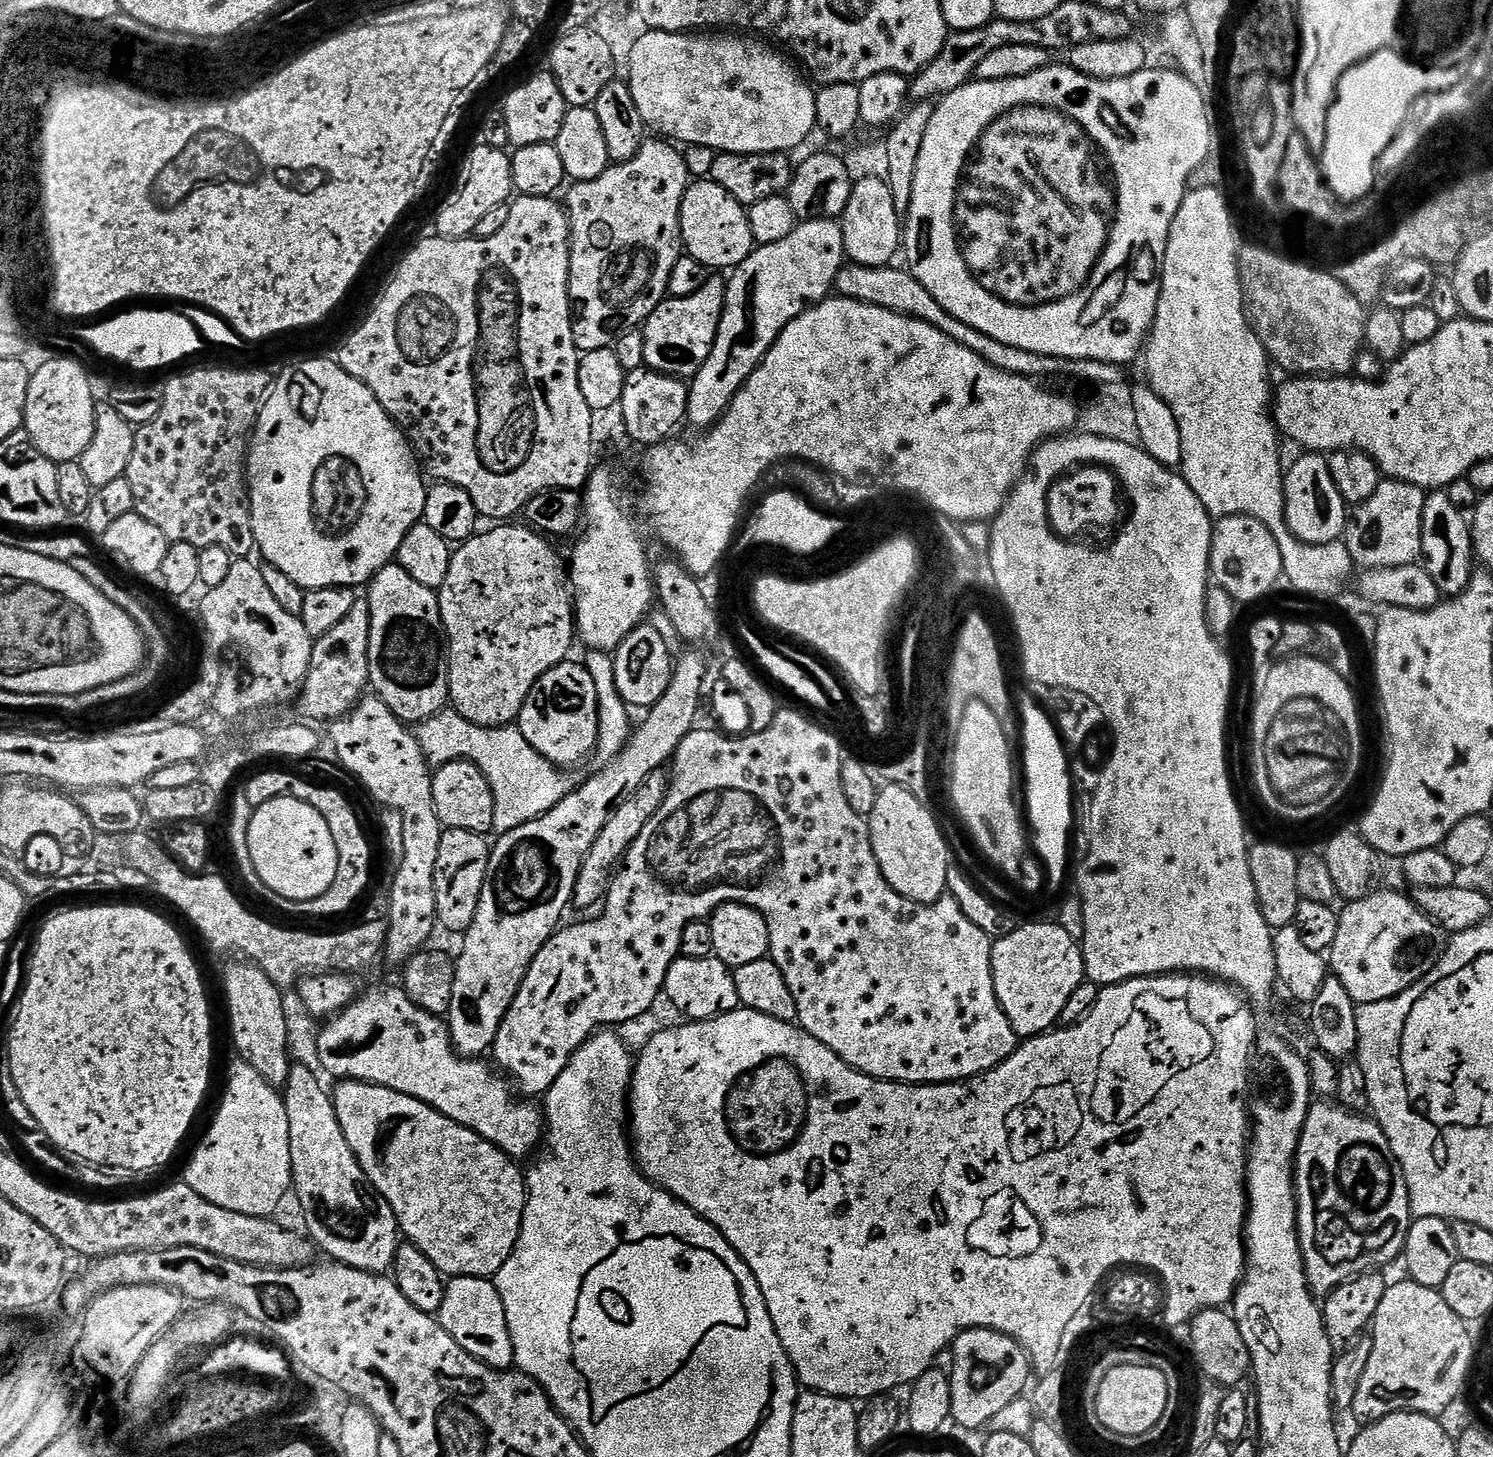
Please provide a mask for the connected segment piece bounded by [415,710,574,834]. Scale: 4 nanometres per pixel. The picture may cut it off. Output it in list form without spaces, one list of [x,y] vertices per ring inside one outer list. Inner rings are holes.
[[[445,710],[438,713],[437,716],[431,716],[429,720],[423,720],[422,723],[415,729],[416,740],[422,746],[424,751],[424,756],[428,759],[429,765],[439,766],[442,764],[449,764],[455,760],[469,760],[471,764],[476,764],[478,770],[482,770],[482,774],[486,774],[486,782],[490,782],[490,790],[494,794],[494,814],[496,815],[496,827],[495,831],[497,833],[503,834],[514,830],[518,826],[522,826],[526,822],[530,822],[534,818],[538,818],[542,814],[546,814],[554,806],[558,806],[558,802],[562,802],[562,798],[566,798],[569,792],[573,791],[574,783],[567,771],[561,770],[556,767],[556,765],[550,763],[546,758],[542,758],[542,754],[538,754],[538,750],[534,750],[530,746],[530,742],[526,742],[526,738],[522,738],[519,727],[516,726],[501,726],[498,728],[484,728],[480,724],[471,724],[466,718],[462,718],[455,710]]]

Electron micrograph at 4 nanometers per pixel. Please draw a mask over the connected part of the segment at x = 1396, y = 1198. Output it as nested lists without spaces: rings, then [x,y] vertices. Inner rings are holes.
[[[1316,1102],[1313,1103],[1312,1109],[1308,1112],[1308,1120],[1304,1124],[1304,1129],[1300,1135],[1300,1144],[1296,1147],[1296,1158],[1294,1161],[1294,1183],[1296,1186],[1296,1225],[1300,1231],[1300,1249],[1304,1255],[1304,1269],[1308,1271],[1308,1286],[1312,1289],[1317,1297],[1324,1298],[1334,1291],[1338,1286],[1347,1284],[1349,1280],[1354,1280],[1358,1276],[1375,1273],[1377,1270],[1384,1270],[1388,1264],[1388,1260],[1384,1256],[1388,1256],[1392,1251],[1397,1251],[1398,1238],[1403,1238],[1408,1234],[1408,1227],[1413,1222],[1412,1207],[1410,1206],[1410,1190],[1406,1186],[1406,1178],[1402,1166],[1398,1162],[1398,1158],[1394,1154],[1394,1150],[1390,1146],[1390,1138],[1386,1138],[1386,1134],[1382,1130],[1382,1126],[1371,1115],[1355,1116],[1352,1112],[1347,1112],[1344,1108],[1339,1108],[1336,1102]],[[1320,1203],[1337,1204],[1340,1208],[1357,1208],[1360,1212],[1344,1212],[1340,1216],[1340,1220],[1327,1220],[1320,1212],[1314,1209]],[[1337,1240],[1341,1244],[1340,1252],[1320,1252],[1320,1244],[1332,1244]],[[1376,1248],[1380,1248],[1380,1252],[1384,1256],[1375,1256]]]

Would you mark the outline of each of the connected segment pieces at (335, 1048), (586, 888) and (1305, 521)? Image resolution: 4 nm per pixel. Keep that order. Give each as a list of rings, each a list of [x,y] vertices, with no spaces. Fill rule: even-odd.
[[[403,987],[361,991],[351,1004],[347,1004],[335,1016],[327,1017],[321,1024],[324,1025],[316,1036],[316,1056],[321,1066],[330,1075],[336,1076],[337,1081],[361,1080],[367,1084],[398,1090],[398,1094],[406,1094],[410,1098],[418,1098],[446,1118],[474,1130],[483,1140],[489,1140],[513,1158],[528,1156],[539,1144],[541,1147],[546,1136],[543,1111],[537,1105],[536,1108],[532,1105],[535,1103],[517,1095],[513,1085],[502,1078],[501,1073],[487,1059],[461,1056],[452,1047],[452,1035],[448,1032],[447,1023],[441,1017],[419,1008],[405,994]]]
[[[665,767],[659,768],[647,776],[646,782],[634,794],[630,794],[630,798],[626,798],[626,802],[622,802],[622,806],[618,806],[614,814],[610,814],[606,826],[602,826],[602,834],[594,838],[594,846],[590,846],[580,867],[574,895],[575,907],[592,908],[596,903],[597,907],[607,897],[608,885],[612,883],[618,866],[623,865],[624,857],[627,856],[632,843],[638,838],[638,834],[642,834],[642,826],[646,826],[646,822],[650,822],[650,818],[658,814],[658,806],[662,806],[668,796],[669,783],[669,771]]]
[[[1300,454],[1296,461],[1287,465],[1284,474],[1284,517],[1289,530],[1307,544],[1335,544],[1343,537],[1350,519],[1349,505],[1344,503],[1338,486],[1330,474],[1328,456],[1324,454]]]

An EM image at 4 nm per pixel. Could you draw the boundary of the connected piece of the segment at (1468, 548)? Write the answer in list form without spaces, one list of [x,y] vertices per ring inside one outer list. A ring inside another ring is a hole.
[[[1432,490],[1425,495],[1420,555],[1422,567],[1428,571],[1430,578],[1434,578],[1434,586],[1438,586],[1445,597],[1461,596],[1467,590],[1474,569],[1472,526],[1469,517],[1452,503],[1447,491]]]

